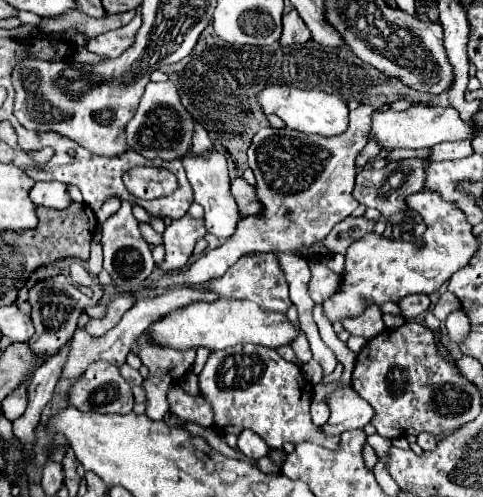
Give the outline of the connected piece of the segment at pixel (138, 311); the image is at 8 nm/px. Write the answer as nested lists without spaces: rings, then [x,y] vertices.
[[[172,288],[172,290],[168,290],[168,292],[162,294],[162,296],[138,300],[138,302],[122,316],[122,320],[120,320],[110,332],[106,332],[106,334],[100,336],[100,338],[94,338],[94,336],[90,336],[86,330],[78,328],[78,330],[74,332],[72,350],[70,350],[68,362],[66,362],[64,370],[62,370],[62,376],[68,376],[68,378],[82,376],[82,372],[86,372],[88,364],[100,362],[100,360],[110,362],[110,364],[114,364],[114,366],[124,364],[124,362],[126,362],[126,354],[132,350],[132,344],[142,336],[142,332],[148,330],[150,322],[158,320],[160,316],[164,316],[164,314],[168,314],[168,312],[180,308],[180,306],[186,306],[186,304],[194,302],[194,300],[216,300],[216,298],[218,298],[218,296],[214,296],[212,292],[206,292],[206,290],[200,290],[200,288],[198,288],[198,290],[192,290],[192,288]]]

